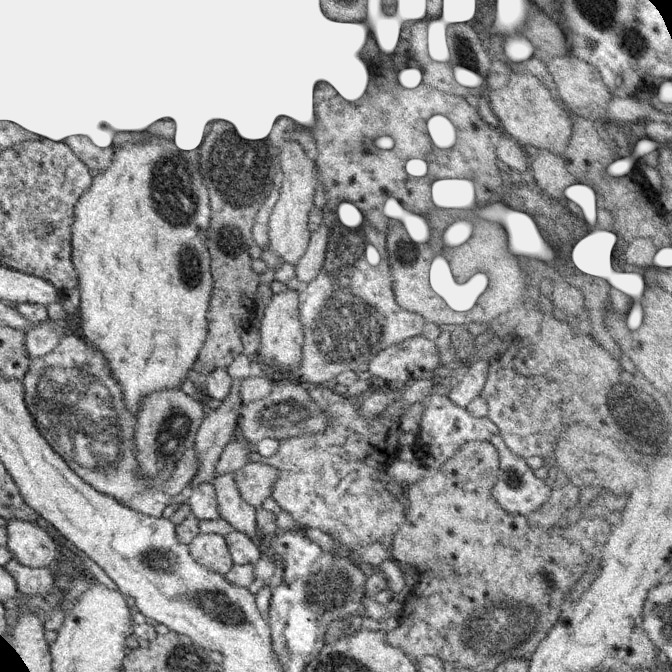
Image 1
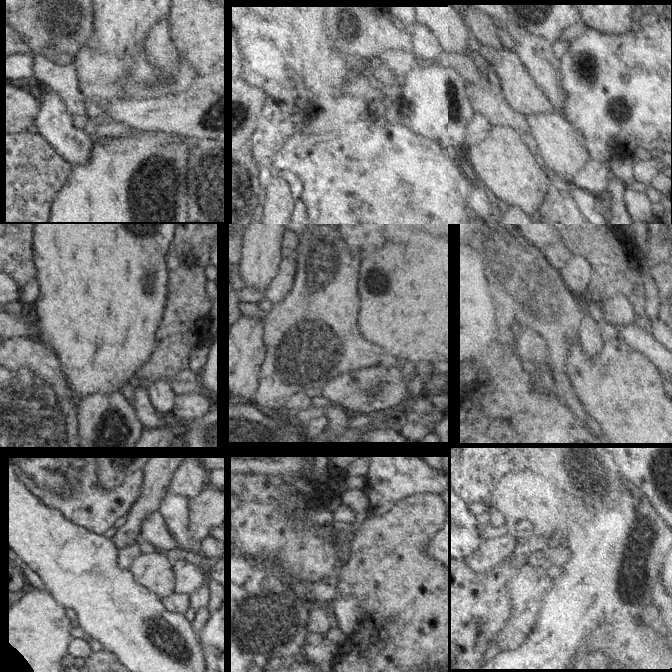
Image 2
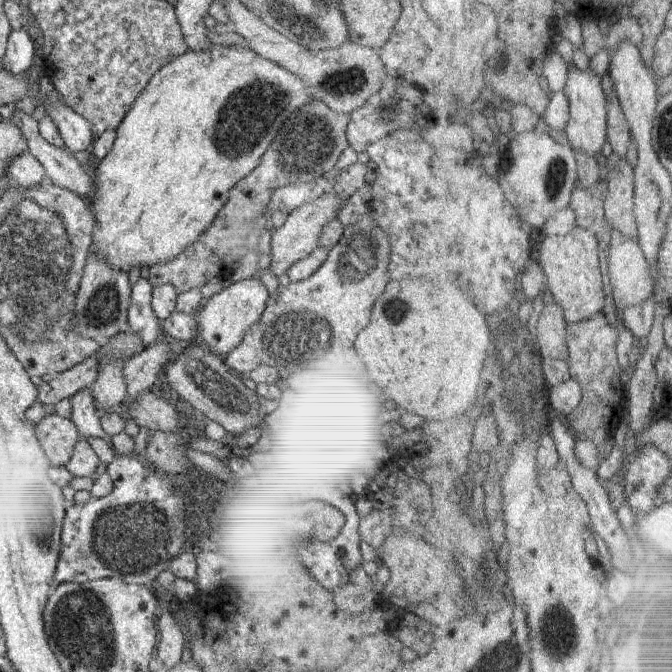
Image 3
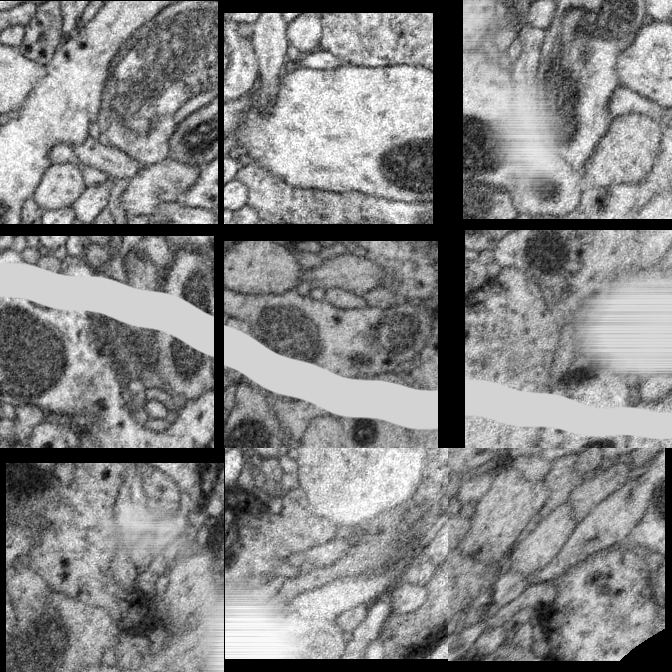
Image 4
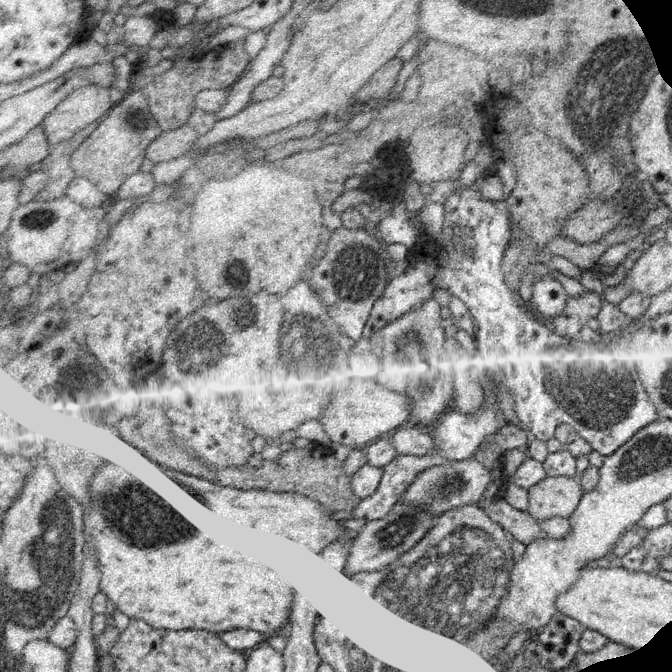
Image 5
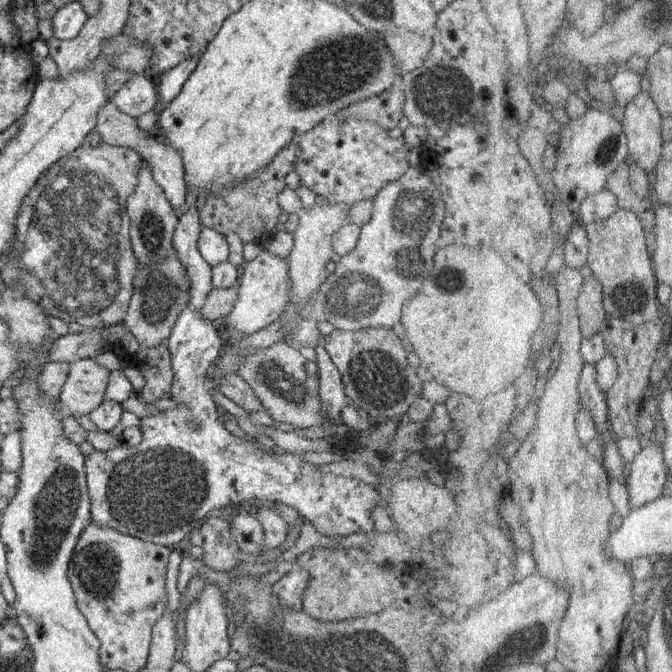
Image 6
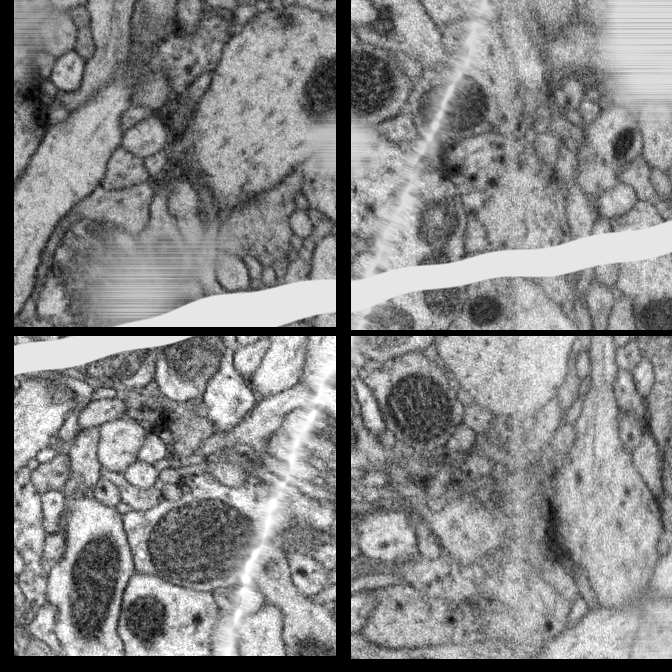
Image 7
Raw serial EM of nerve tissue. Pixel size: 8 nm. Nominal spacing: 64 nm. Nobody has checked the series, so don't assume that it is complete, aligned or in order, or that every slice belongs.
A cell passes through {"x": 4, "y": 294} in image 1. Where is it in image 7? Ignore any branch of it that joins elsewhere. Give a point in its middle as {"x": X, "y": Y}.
{"x": 149, "y": 136}

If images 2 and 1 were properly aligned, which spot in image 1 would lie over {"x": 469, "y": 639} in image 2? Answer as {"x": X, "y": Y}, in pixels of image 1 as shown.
{"x": 539, "y": 593}

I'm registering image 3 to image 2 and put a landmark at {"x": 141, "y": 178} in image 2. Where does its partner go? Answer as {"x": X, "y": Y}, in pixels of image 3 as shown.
{"x": 239, "y": 101}

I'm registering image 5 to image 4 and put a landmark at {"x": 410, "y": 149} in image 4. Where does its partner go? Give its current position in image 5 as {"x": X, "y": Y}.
{"x": 173, "y": 543}

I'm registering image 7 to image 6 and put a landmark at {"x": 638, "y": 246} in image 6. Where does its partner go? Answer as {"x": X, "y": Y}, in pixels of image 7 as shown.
{"x": 667, "y": 267}

